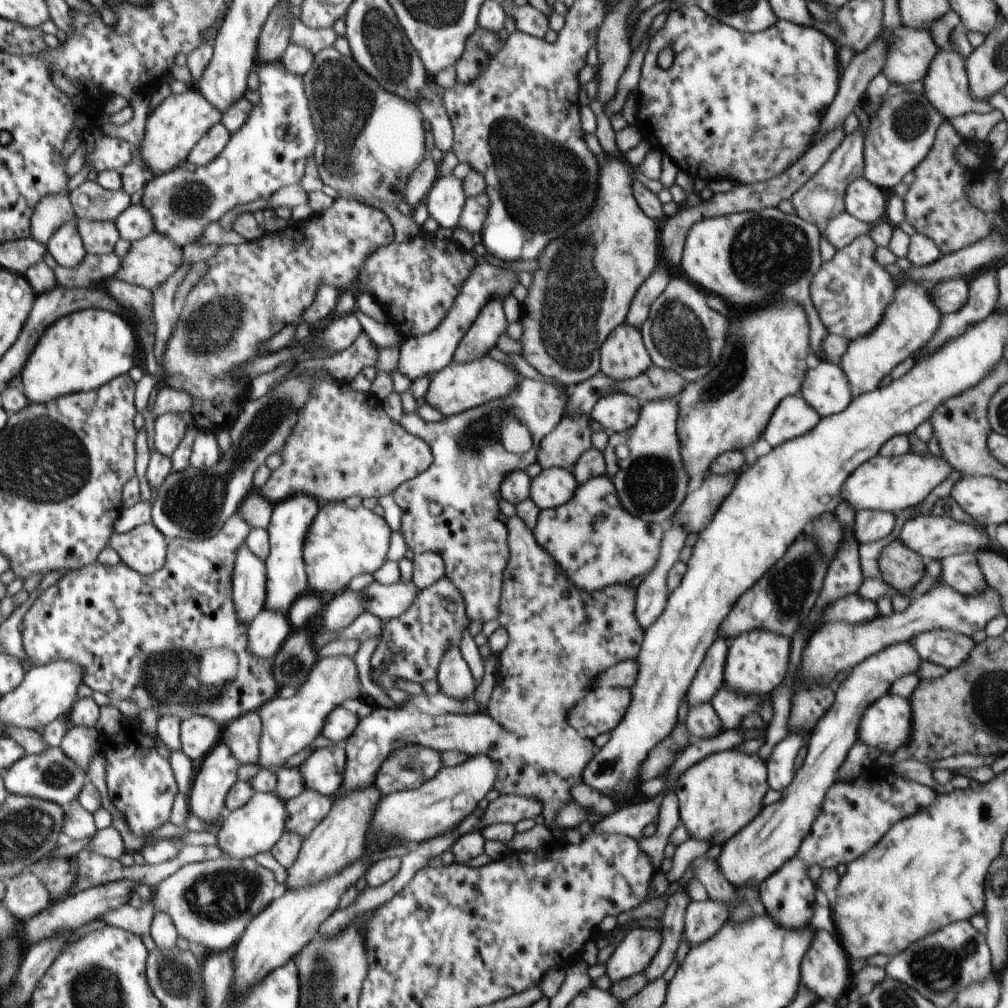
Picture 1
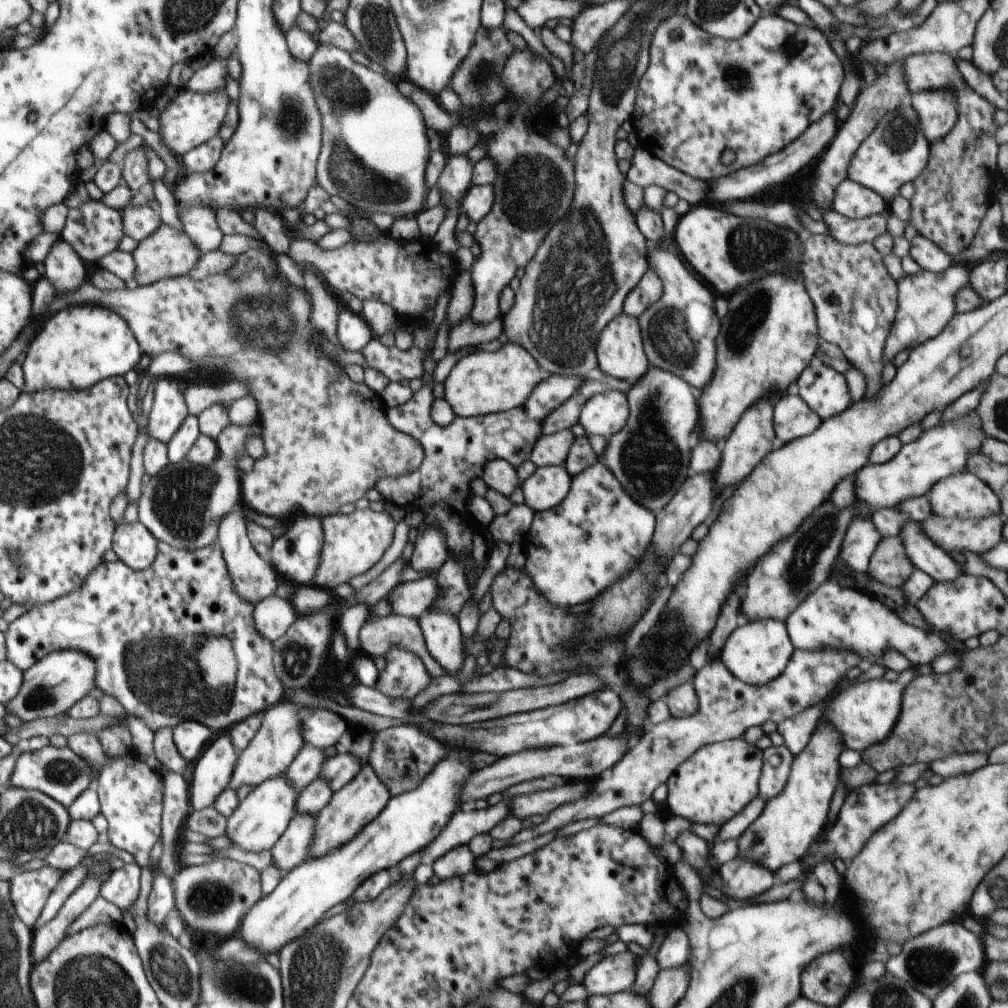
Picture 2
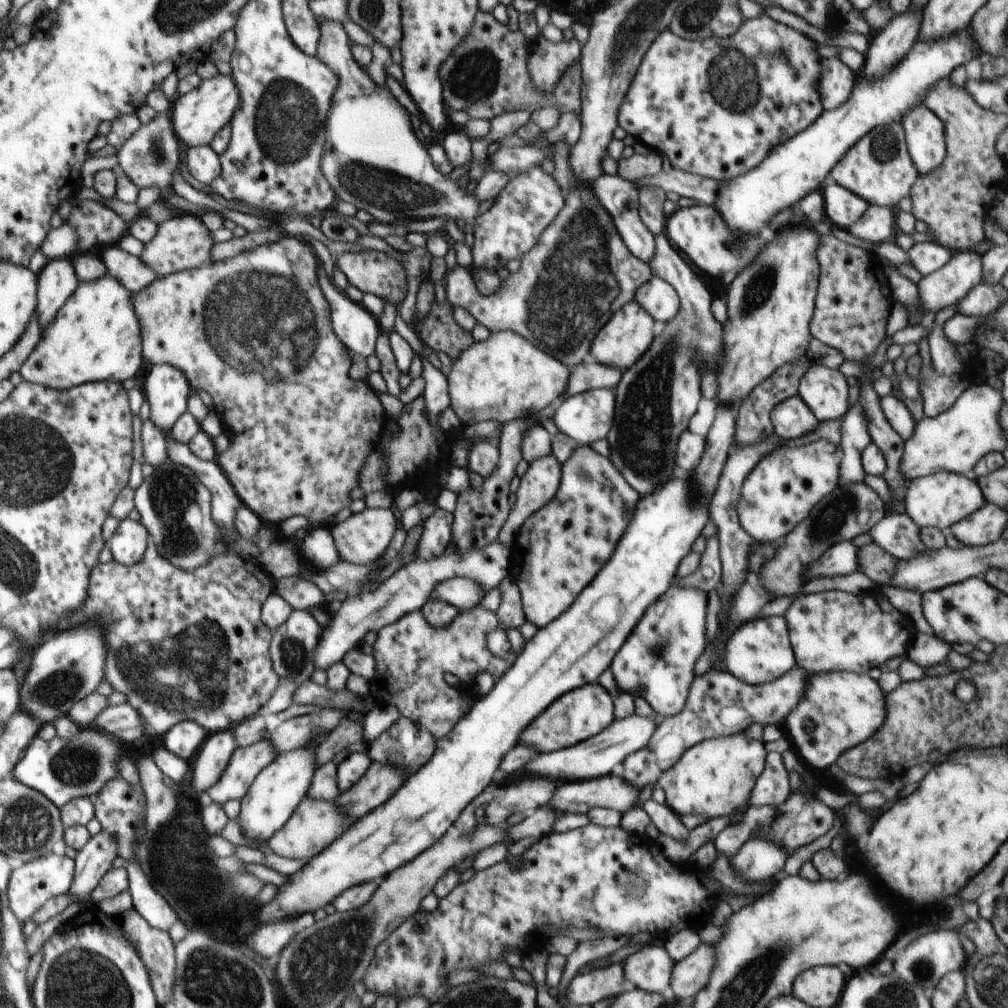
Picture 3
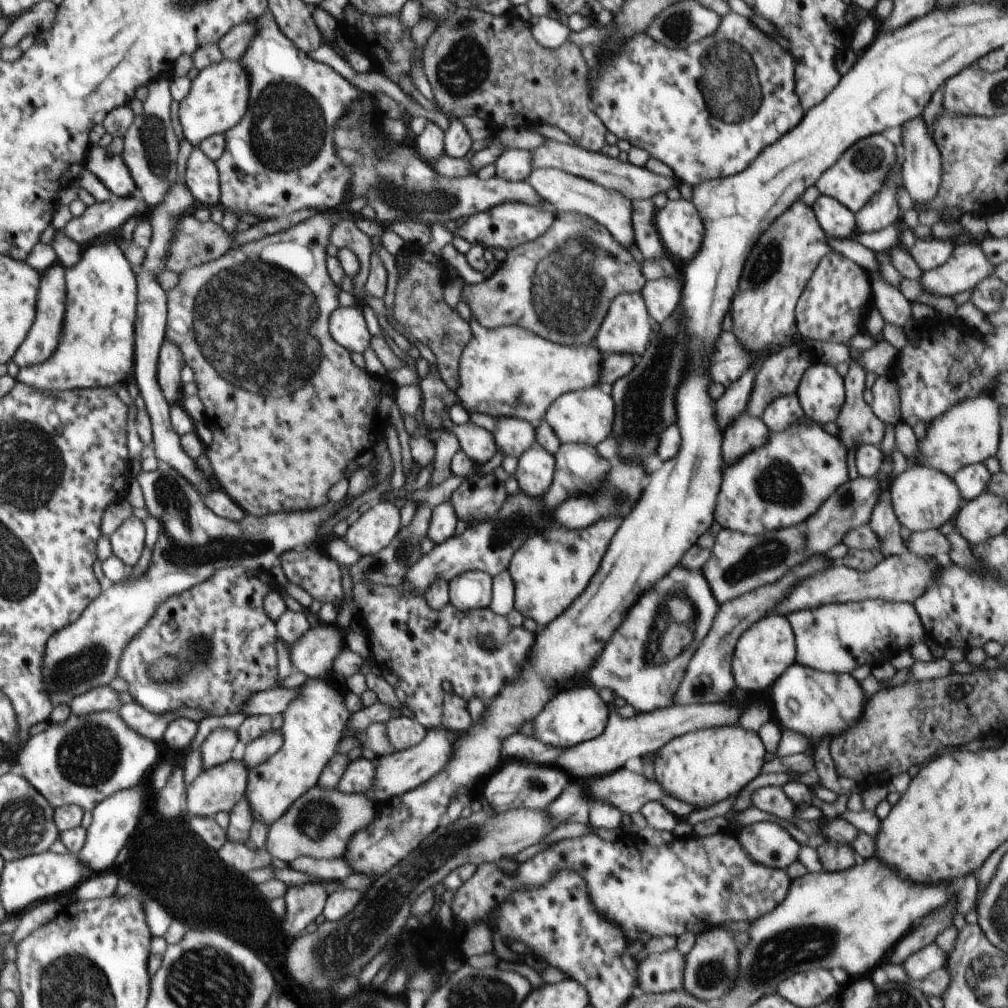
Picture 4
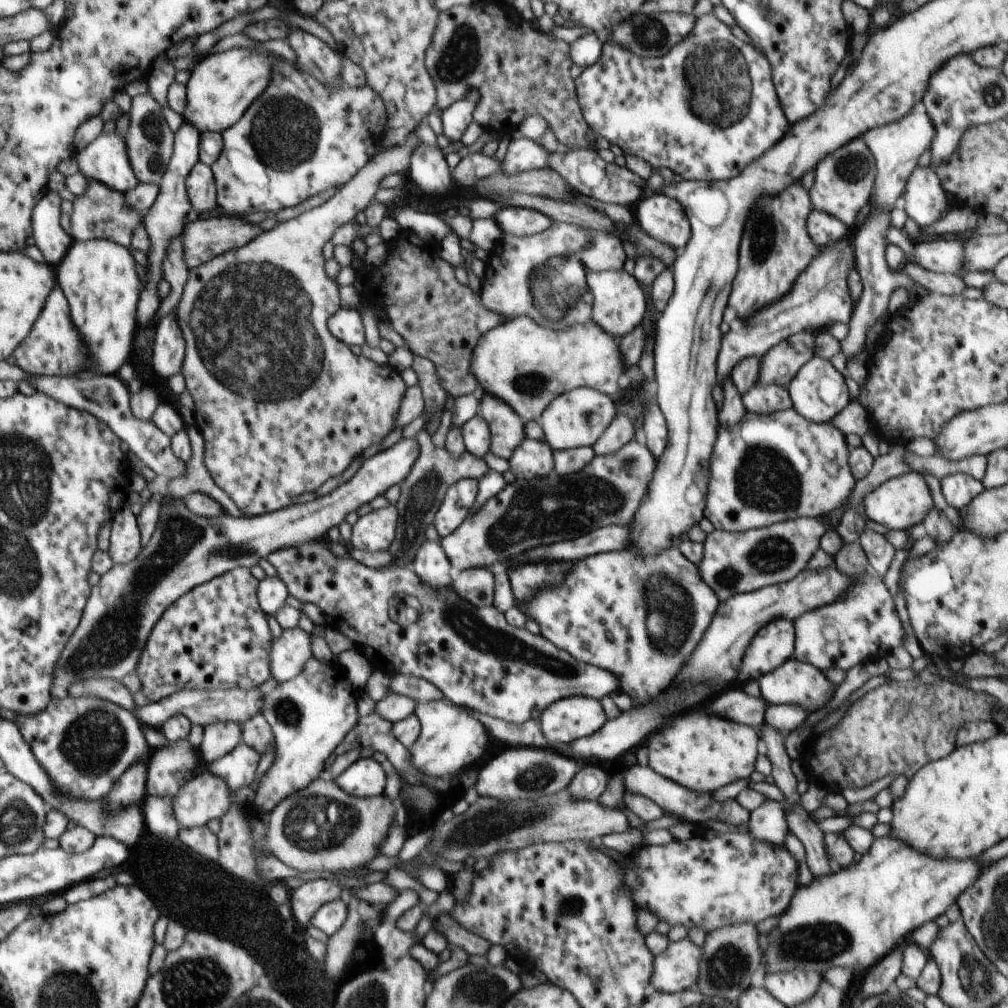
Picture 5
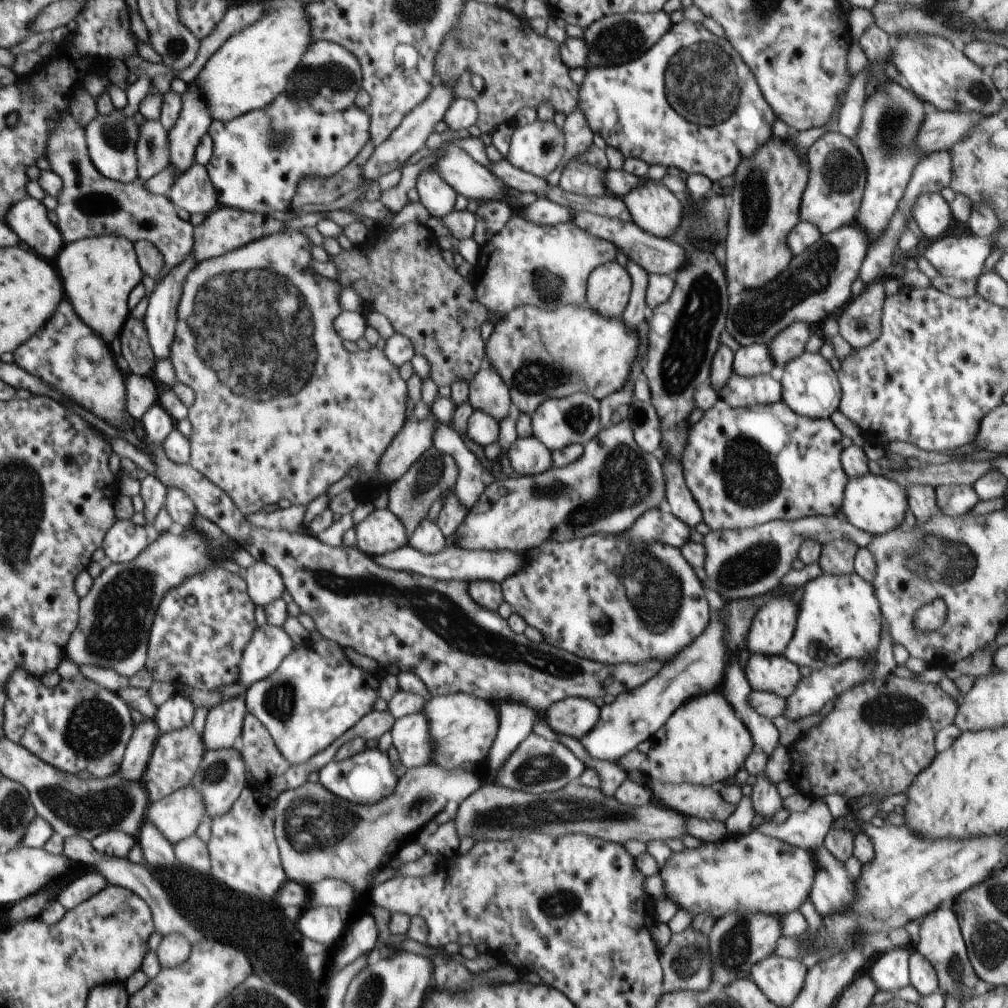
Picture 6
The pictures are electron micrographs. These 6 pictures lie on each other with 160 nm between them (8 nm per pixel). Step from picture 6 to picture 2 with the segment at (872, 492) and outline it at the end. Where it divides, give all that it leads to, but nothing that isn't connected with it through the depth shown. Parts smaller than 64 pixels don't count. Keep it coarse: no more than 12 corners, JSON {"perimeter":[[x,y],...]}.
{"perimeter":[[968,470],[926,494],[932,515],[983,519],[1001,514],[1000,498]]}

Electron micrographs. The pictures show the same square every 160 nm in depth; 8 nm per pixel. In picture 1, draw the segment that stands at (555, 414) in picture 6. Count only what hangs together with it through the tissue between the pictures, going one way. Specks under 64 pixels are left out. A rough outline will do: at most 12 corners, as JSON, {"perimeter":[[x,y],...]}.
{"perimeter":[[635,396],[599,398],[589,415],[607,433],[622,433],[638,422]]}

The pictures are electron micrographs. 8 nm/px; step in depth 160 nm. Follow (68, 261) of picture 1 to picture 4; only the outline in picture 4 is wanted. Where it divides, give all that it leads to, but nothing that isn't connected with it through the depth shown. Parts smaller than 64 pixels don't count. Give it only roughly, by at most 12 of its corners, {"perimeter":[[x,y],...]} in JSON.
{"perimeter":[[65,270],[41,275],[36,316],[12,361],[47,361],[62,340]]}

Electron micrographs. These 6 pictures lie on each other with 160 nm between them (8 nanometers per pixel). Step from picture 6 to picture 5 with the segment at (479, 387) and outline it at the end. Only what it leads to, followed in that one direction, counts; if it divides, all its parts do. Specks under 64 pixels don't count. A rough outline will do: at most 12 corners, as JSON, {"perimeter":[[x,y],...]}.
{"perimeter":[[479,393],[492,433],[489,452],[509,460],[525,422],[503,400]]}

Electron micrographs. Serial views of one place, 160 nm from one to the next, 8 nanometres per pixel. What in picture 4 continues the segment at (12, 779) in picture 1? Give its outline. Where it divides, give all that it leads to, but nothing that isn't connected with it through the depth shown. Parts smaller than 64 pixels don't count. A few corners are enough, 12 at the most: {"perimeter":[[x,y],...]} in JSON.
{"perimeter":[[74,712],[15,754],[55,809],[146,783],[155,742]]}

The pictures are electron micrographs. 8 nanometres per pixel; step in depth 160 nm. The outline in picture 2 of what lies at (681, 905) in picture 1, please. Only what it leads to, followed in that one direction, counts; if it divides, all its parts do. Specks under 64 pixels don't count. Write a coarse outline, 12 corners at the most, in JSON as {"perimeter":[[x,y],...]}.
{"perimeter":[[681,927],[667,933],[654,958],[660,969],[686,965],[690,941]]}

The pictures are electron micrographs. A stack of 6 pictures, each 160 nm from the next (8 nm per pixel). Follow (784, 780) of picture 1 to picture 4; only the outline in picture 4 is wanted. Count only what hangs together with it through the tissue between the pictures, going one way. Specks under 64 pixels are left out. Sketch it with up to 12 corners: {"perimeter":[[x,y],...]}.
{"perimeter":[[782,787],[758,788],[754,807],[786,820],[796,810]]}

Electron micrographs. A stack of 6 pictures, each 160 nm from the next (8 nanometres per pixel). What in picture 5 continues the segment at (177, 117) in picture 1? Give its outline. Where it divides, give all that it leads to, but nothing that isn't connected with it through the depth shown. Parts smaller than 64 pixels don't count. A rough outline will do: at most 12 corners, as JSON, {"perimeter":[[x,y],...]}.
{"perimeter":[[232,48],[191,71],[181,116],[234,126],[270,84],[272,54]]}

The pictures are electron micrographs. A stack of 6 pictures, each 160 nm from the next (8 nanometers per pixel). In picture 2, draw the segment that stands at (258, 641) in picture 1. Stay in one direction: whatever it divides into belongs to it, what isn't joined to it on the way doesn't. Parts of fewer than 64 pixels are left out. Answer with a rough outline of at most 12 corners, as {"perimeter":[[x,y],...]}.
{"perimeter":[[270,595],[253,608],[256,630],[270,642],[298,614],[289,599]]}

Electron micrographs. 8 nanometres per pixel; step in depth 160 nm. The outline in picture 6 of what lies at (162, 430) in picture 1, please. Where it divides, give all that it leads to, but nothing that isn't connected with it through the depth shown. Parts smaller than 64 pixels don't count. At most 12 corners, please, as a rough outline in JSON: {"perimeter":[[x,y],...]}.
{"perimeter":[[194,250],[148,298],[144,326],[155,360],[169,358]]}

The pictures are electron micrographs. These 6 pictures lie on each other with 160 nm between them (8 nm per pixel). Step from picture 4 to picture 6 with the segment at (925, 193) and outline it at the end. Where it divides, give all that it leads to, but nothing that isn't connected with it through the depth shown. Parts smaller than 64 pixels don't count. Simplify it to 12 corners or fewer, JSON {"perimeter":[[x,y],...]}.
{"perimeter":[[941,194],[916,198],[912,216],[924,237],[946,235],[953,219]]}

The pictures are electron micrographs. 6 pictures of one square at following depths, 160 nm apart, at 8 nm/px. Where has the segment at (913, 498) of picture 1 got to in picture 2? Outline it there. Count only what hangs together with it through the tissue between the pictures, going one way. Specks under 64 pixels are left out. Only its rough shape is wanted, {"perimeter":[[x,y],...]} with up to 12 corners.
{"perimeter":[[976,411],[858,472],[864,507],[928,494],[986,438]]}

